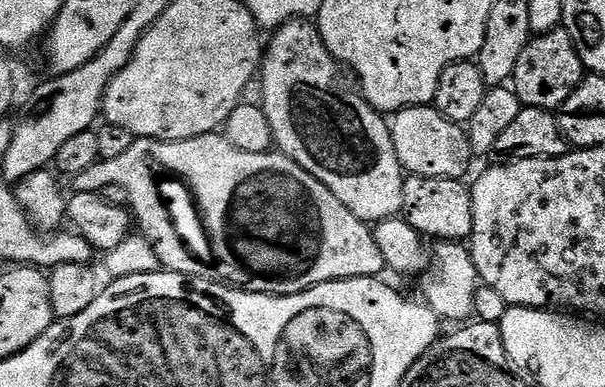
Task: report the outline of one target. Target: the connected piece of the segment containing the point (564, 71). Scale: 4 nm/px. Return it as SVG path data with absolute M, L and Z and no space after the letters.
M559 26L550 33L533 35L528 40L526 49L522 49L522 57L518 57L518 69L514 69L510 83L523 106L555 112L566 101L566 97L574 93L585 74L584 62L570 33Z

